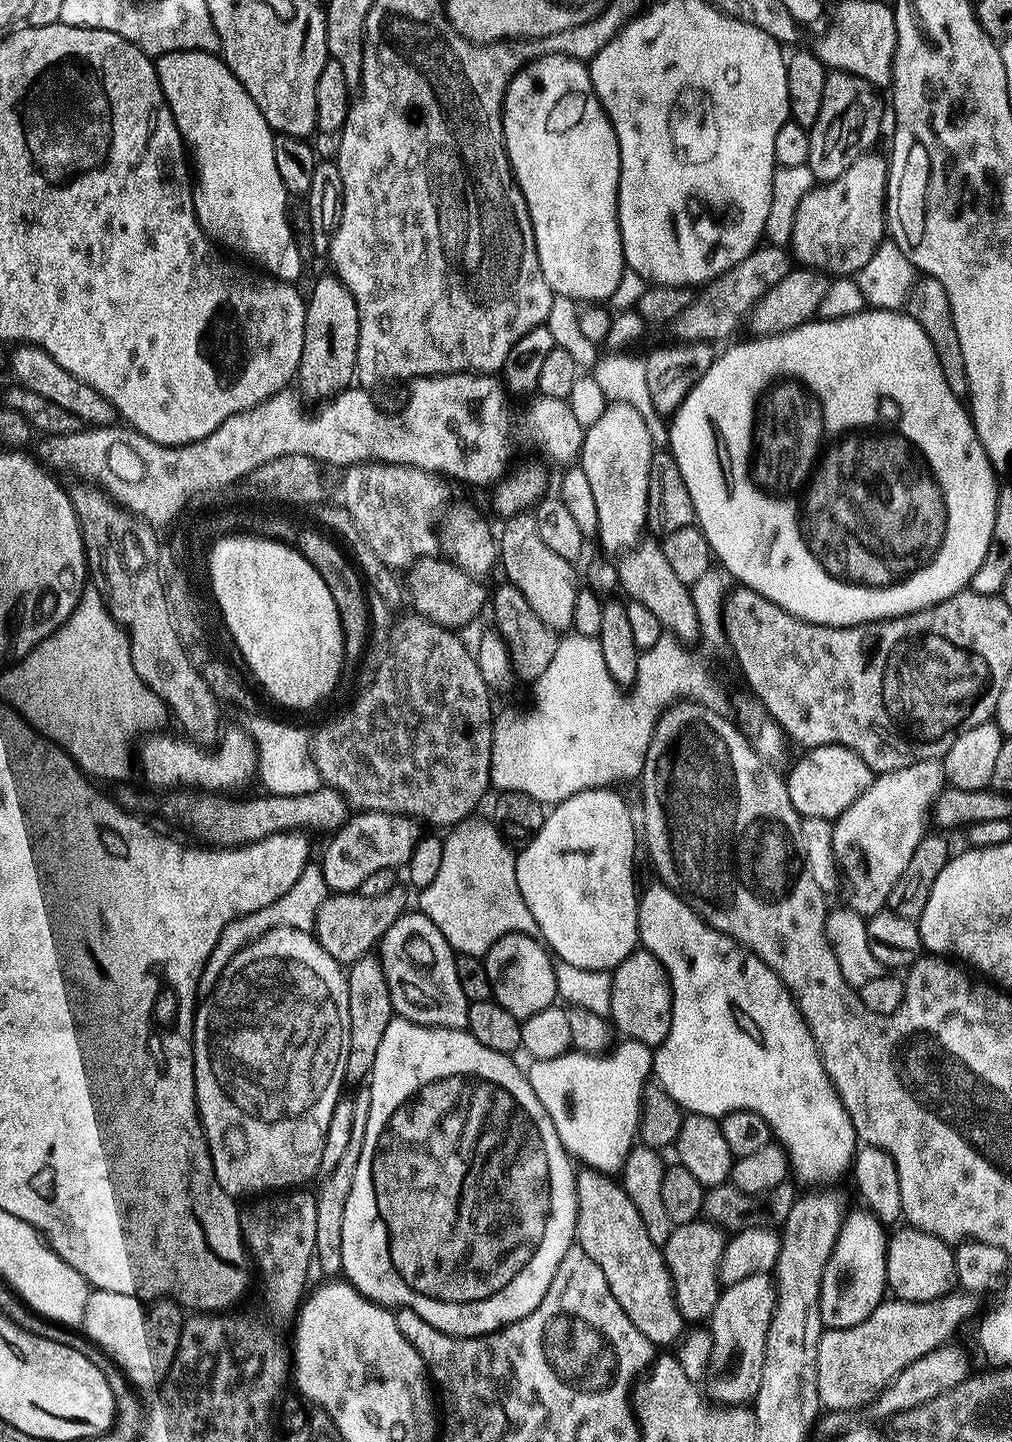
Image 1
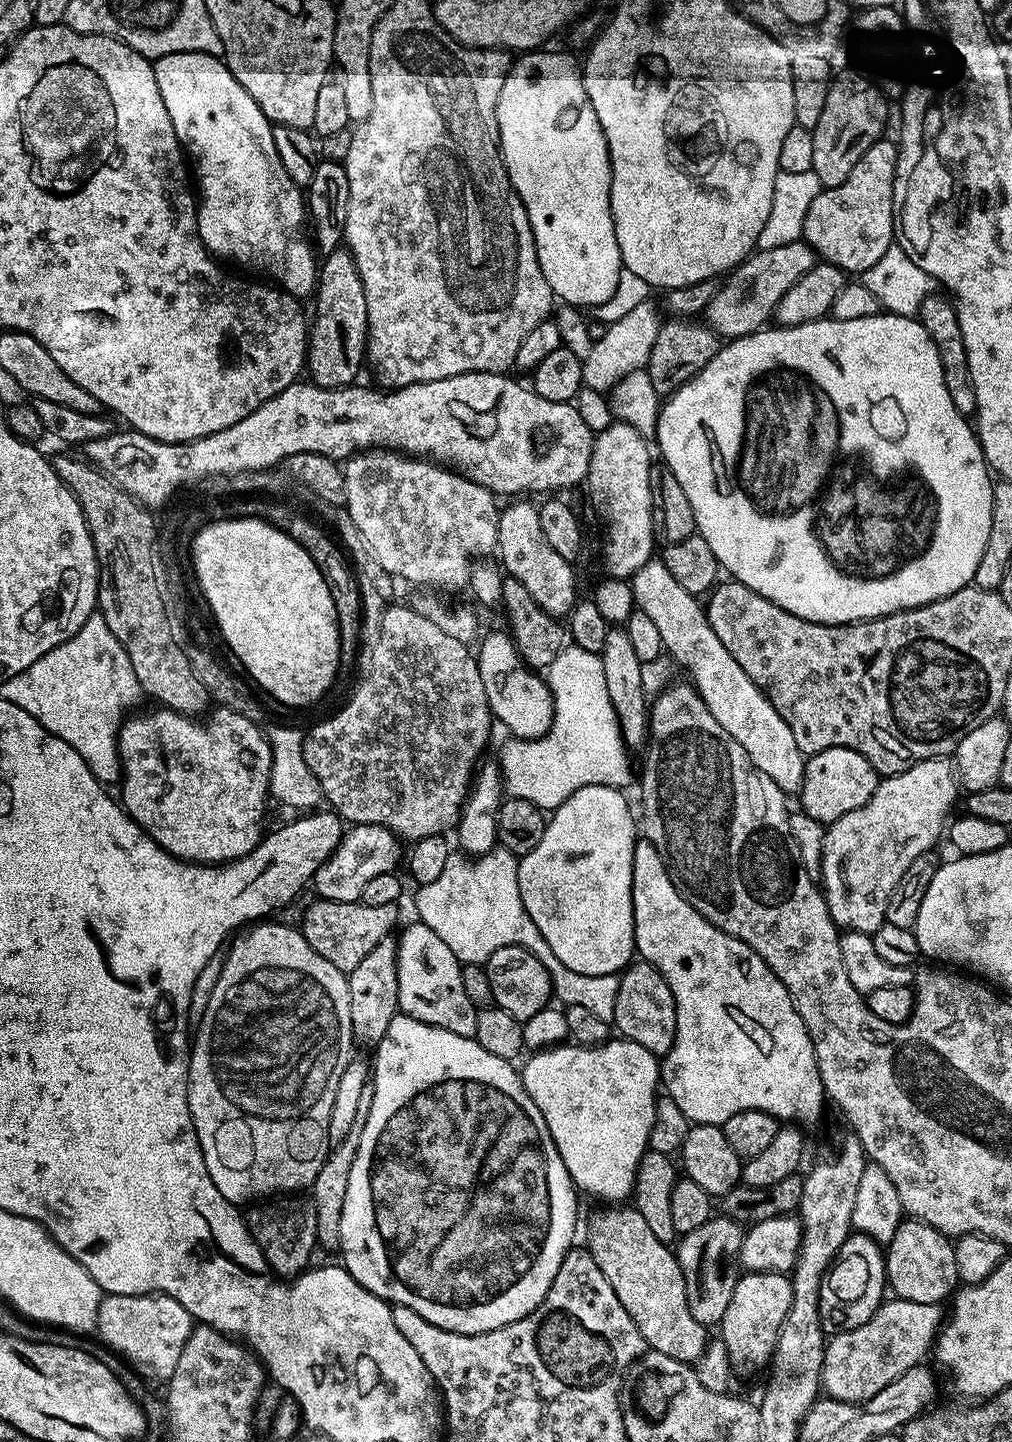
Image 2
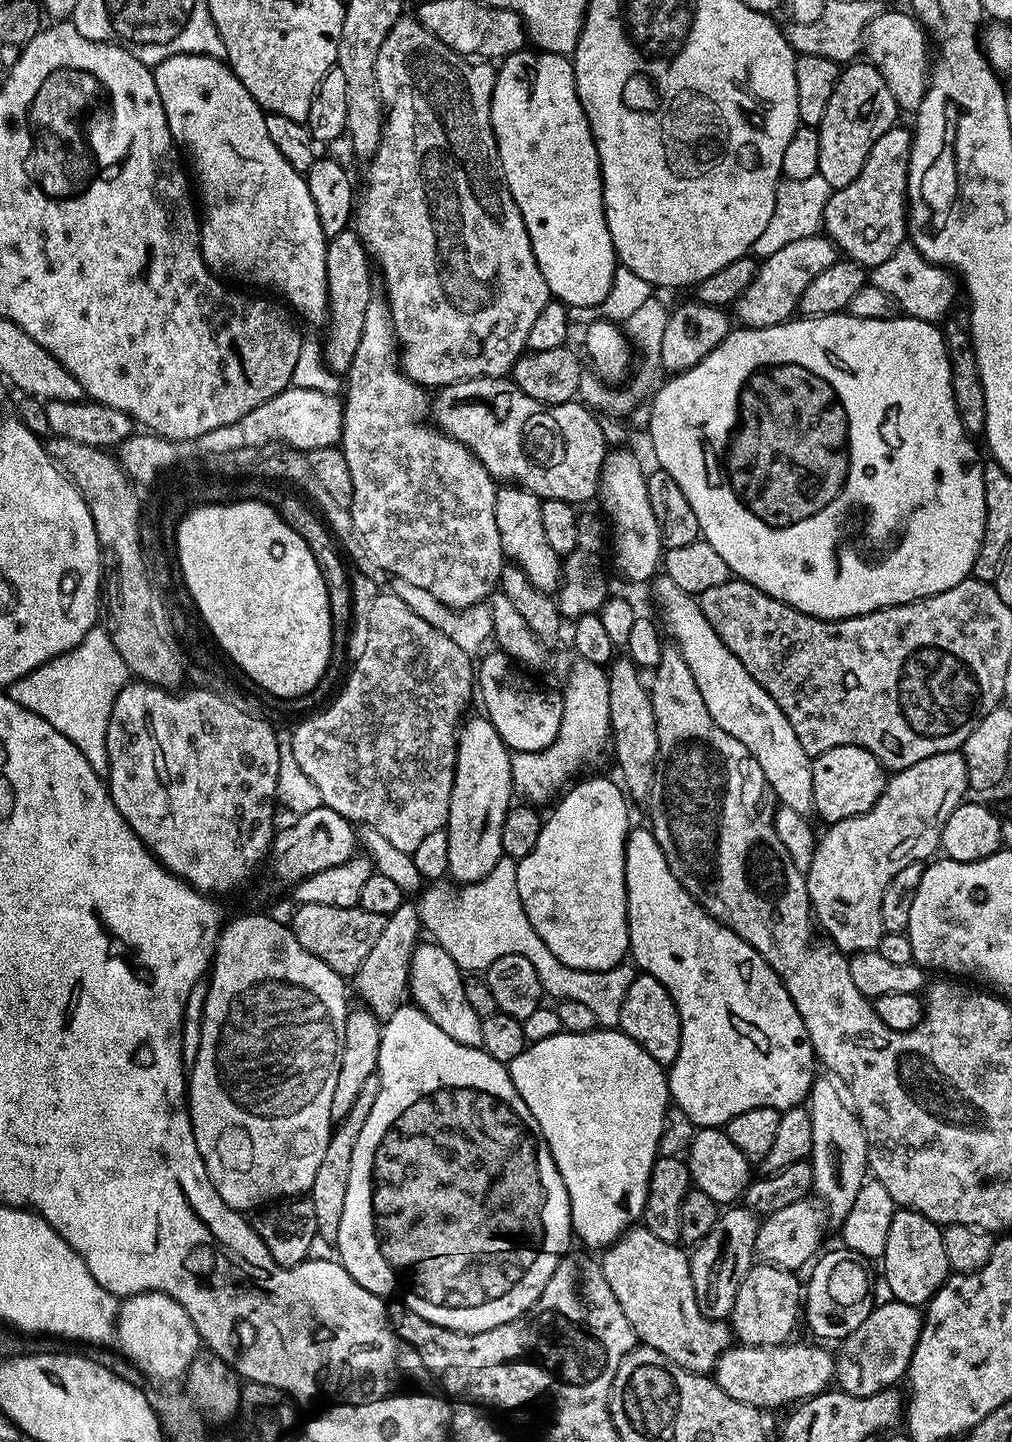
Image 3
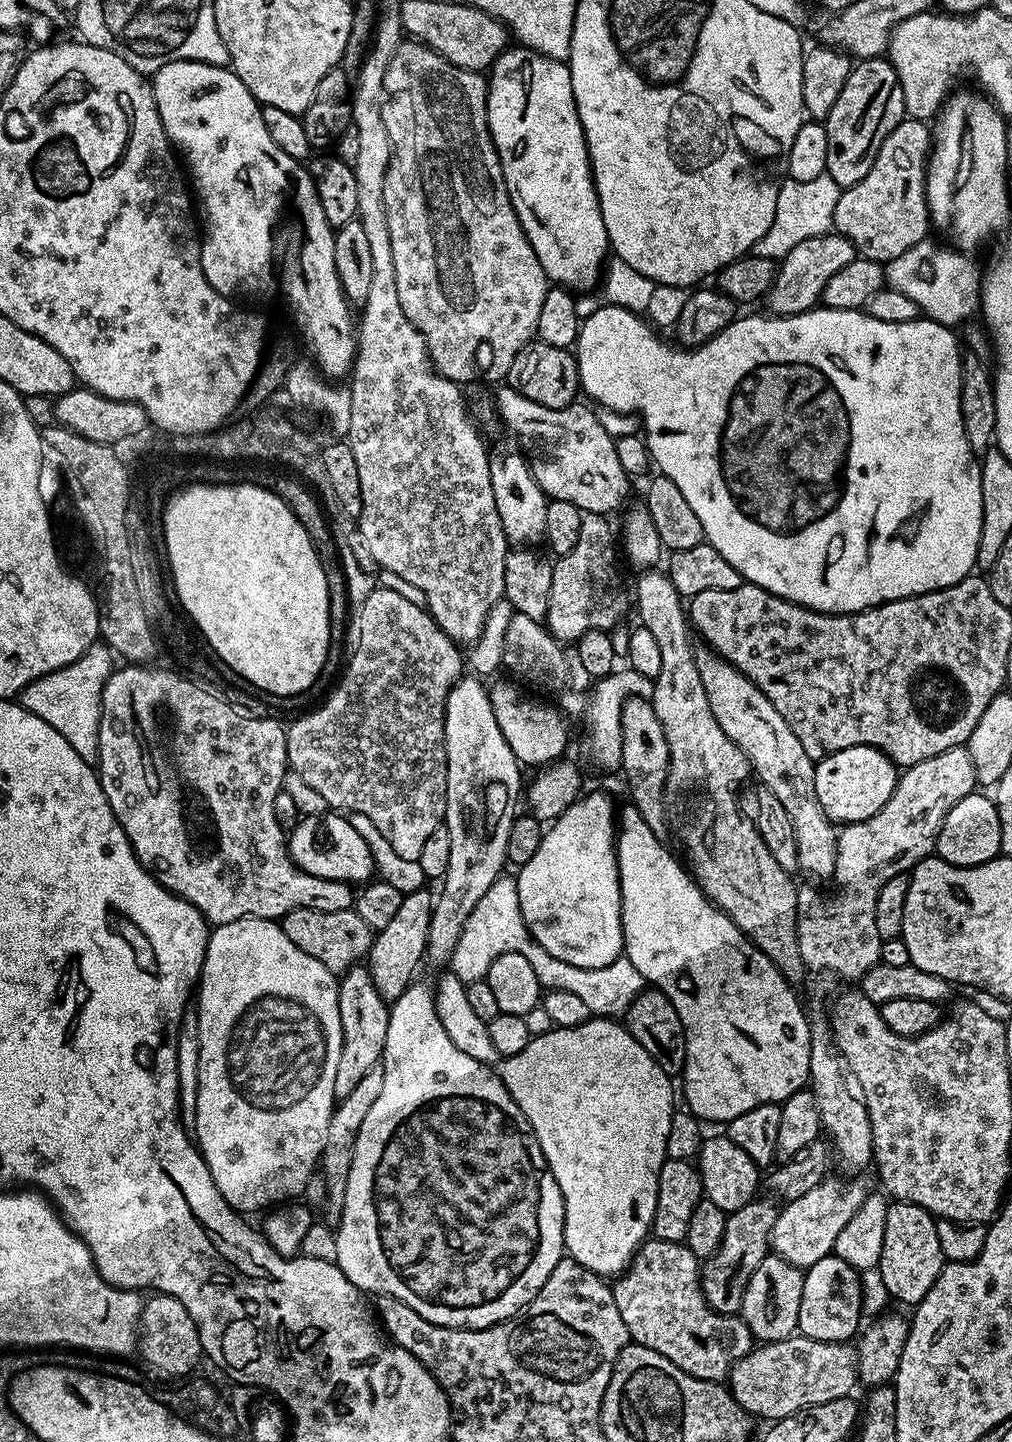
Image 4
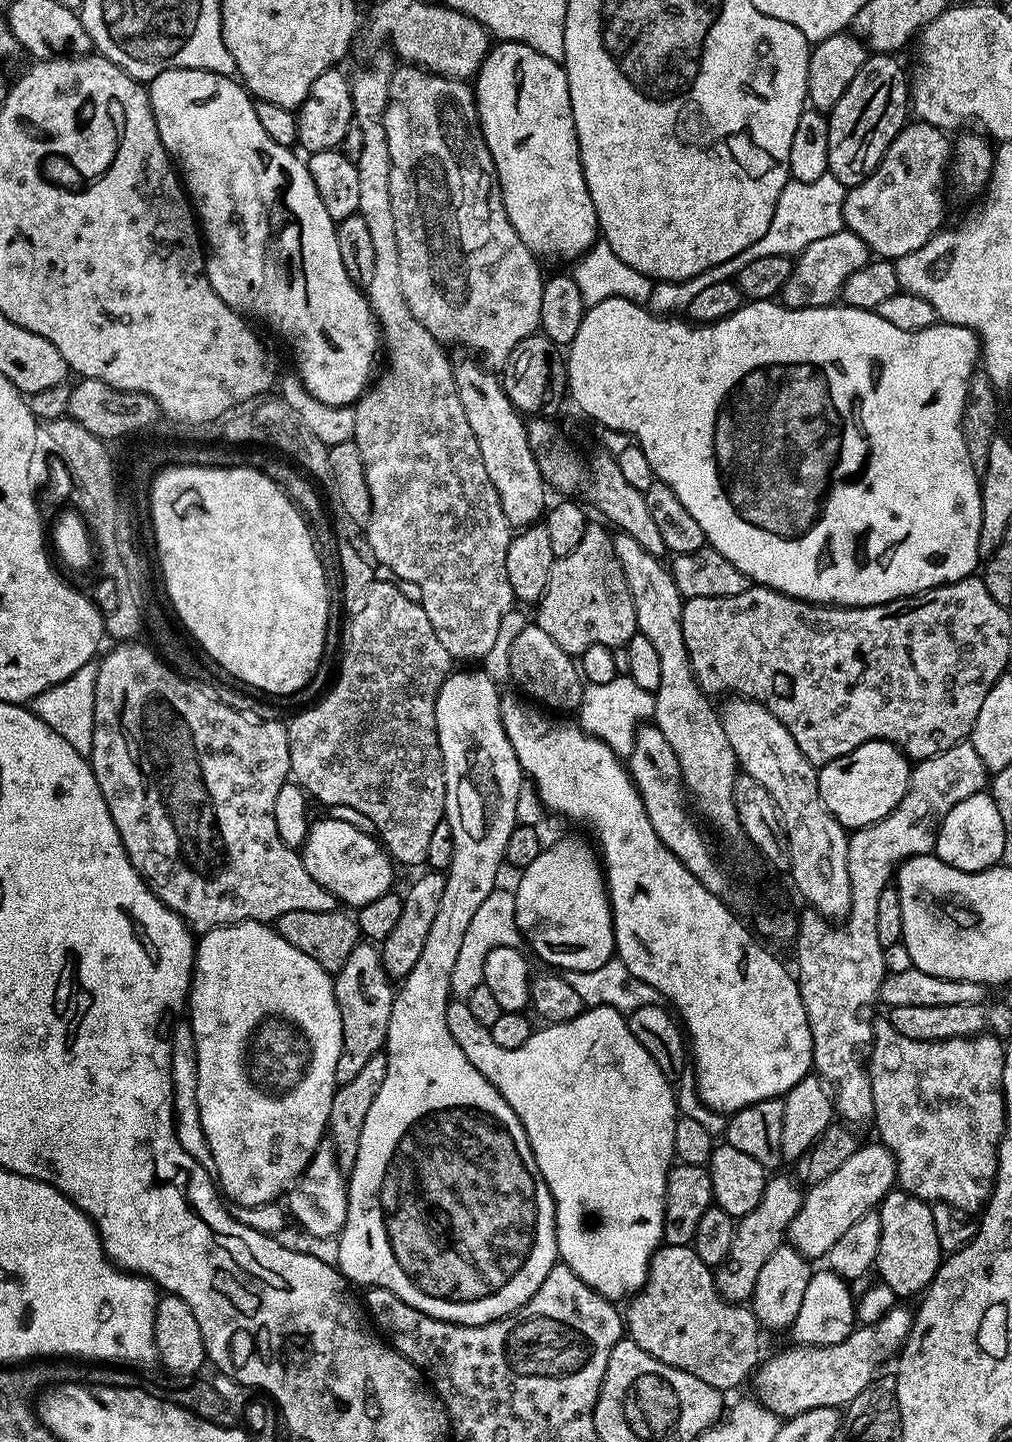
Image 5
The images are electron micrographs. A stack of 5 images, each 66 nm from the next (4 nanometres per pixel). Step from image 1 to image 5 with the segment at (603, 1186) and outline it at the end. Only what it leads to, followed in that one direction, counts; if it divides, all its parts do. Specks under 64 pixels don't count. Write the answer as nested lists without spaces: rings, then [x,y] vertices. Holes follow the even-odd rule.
[[[664,1244],[657,1248],[648,1263],[646,1282],[627,1304],[626,1332],[635,1344],[642,1346],[646,1354],[658,1358],[658,1362],[666,1362],[666,1366],[674,1366],[686,1374],[694,1374],[694,1378],[702,1378],[702,1382],[710,1386],[721,1390],[736,1388],[747,1376],[749,1379],[761,1363],[762,1329],[751,1307],[724,1300],[716,1288],[713,1269],[708,1268],[706,1262],[702,1262],[702,1258],[698,1258],[698,1254],[689,1245]]]

